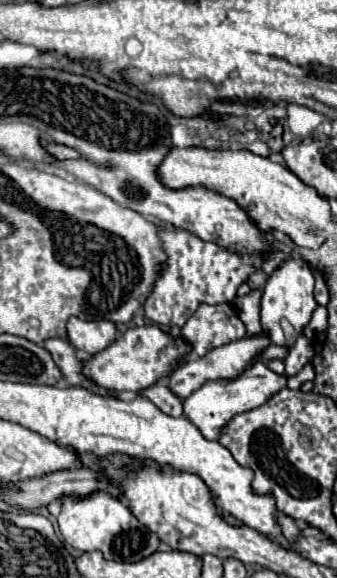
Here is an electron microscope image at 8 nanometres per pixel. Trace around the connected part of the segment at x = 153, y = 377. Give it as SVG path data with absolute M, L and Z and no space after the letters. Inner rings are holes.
M138 326L130 328L116 338L106 350L92 356L84 364L84 374L92 378L98 386L110 392L140 392L152 384L156 384L162 376L168 376L184 358L190 354L192 346L182 336L174 338L168 332L162 332L158 326Z

